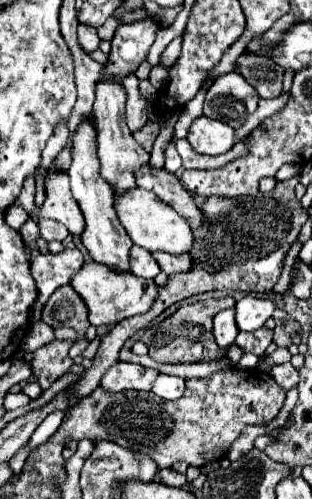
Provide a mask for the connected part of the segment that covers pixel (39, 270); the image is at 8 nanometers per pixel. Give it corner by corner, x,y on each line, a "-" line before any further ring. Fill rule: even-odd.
65,248
59,254
45,254
45,256
37,256
31,264
31,272
33,278
37,282
37,290
39,290
39,300
37,304
33,304
33,320
41,318
41,310
47,302
47,298
63,284
69,284
71,278
83,268
83,254
73,248

